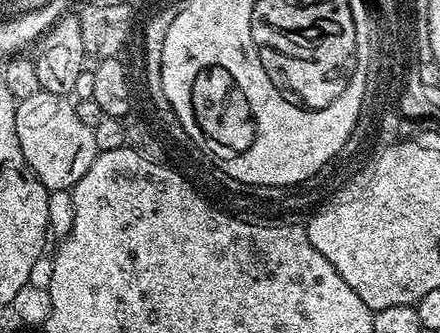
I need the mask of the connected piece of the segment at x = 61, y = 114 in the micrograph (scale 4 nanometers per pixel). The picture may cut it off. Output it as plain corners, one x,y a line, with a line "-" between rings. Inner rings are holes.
41,91
17,102
16,139
20,139
20,151
24,151
28,167
49,190
73,190
99,154
94,130
78,118
73,104
66,97

